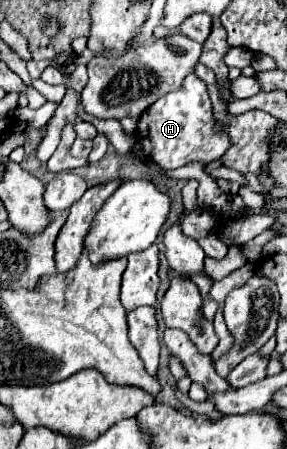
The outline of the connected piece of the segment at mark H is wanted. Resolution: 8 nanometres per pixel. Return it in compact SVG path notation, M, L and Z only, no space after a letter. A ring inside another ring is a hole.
M189 74L179 90L161 96L141 114L137 124L137 140L143 148L143 154L167 170L185 166L193 160L207 164L209 160L221 158L231 146L227 128L213 116L207 84L195 74Z

